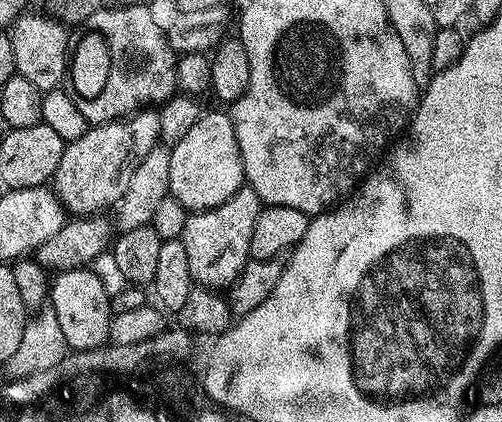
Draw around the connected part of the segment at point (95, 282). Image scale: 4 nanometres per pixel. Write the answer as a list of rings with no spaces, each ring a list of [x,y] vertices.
[[[92,268],[62,269],[52,278],[48,300],[70,350],[94,349],[109,340],[111,298]]]

